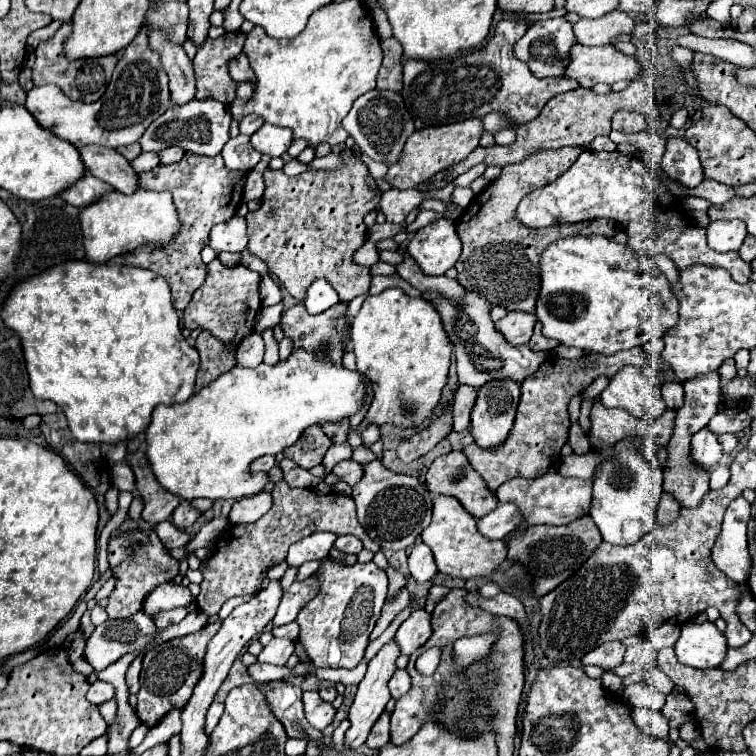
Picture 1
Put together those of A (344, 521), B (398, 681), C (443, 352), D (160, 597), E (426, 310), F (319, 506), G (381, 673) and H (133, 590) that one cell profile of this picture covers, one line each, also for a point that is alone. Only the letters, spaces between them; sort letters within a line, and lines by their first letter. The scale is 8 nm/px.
A F
B
C E
D
G
H

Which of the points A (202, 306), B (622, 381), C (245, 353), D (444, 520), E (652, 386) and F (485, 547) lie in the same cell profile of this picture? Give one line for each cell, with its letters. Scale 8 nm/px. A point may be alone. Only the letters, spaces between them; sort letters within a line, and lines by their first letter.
A
B E
C
D F

